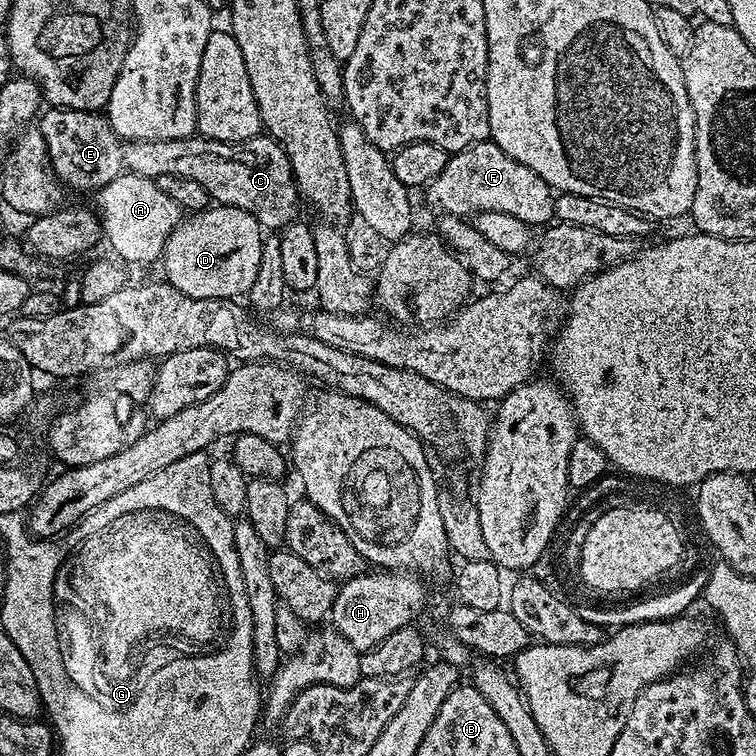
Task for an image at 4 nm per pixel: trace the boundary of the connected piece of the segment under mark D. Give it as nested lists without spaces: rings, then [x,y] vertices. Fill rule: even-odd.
[[[209,206],[202,212],[181,219],[180,225],[170,234],[164,247],[162,265],[167,283],[173,284],[182,294],[190,298],[218,298],[231,300],[243,297],[250,290],[254,278],[258,274],[258,258],[260,257],[260,241],[262,229],[260,223],[246,210]]]

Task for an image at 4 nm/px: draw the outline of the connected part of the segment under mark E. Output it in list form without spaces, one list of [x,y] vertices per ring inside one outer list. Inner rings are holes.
[[[49,107],[47,111],[39,117],[38,127],[46,142],[52,173],[57,180],[76,180],[78,191],[92,194],[120,175],[124,168],[124,159],[120,153],[122,141],[108,125],[107,115],[69,108]]]

